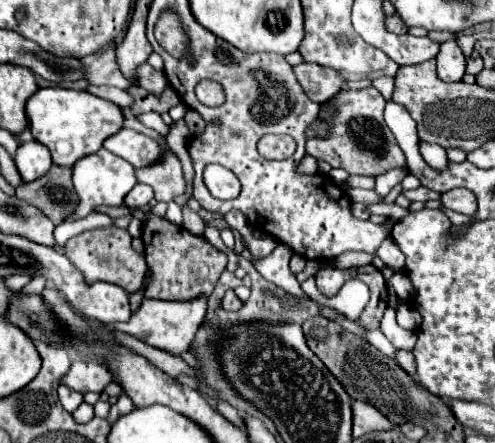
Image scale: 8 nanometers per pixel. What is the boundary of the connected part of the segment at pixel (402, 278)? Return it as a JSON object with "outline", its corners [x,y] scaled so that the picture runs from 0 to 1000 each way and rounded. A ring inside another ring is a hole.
{"outline":[[[792,616],[792,625],[784,630],[784,643],[796,648],[796,657],[804,661],[804,670],[812,679],[820,679],[828,670],[828,661],[832,661],[832,643],[828,643],[828,634],[824,634],[824,625],[816,616]]]}

